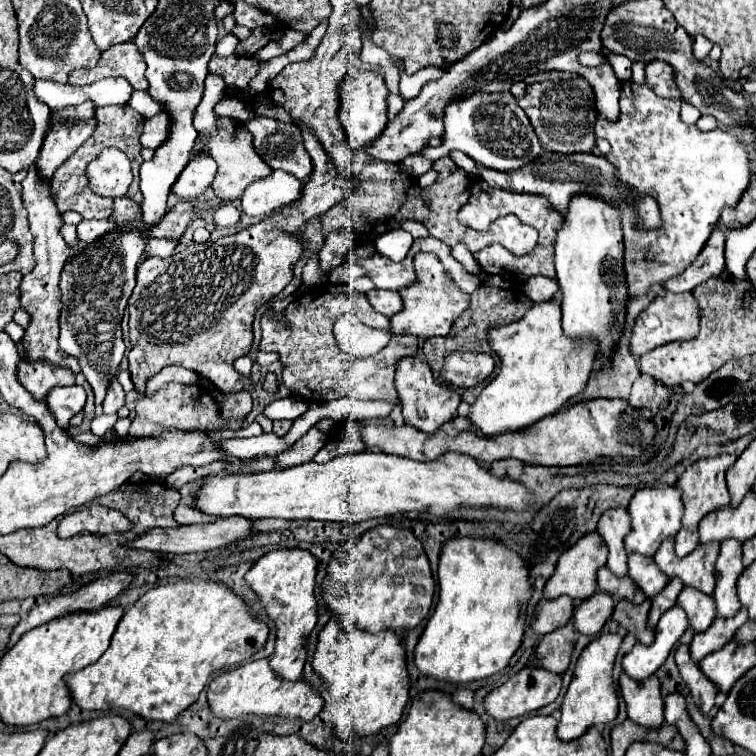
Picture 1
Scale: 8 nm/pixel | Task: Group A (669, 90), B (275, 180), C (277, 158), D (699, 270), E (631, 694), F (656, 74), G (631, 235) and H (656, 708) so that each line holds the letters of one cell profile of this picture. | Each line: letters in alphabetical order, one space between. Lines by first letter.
A F
B
C
D
E H
G

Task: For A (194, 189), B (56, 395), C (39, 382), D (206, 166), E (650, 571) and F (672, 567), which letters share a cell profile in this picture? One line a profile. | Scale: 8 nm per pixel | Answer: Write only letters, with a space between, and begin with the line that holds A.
A D
B
C
E
F

